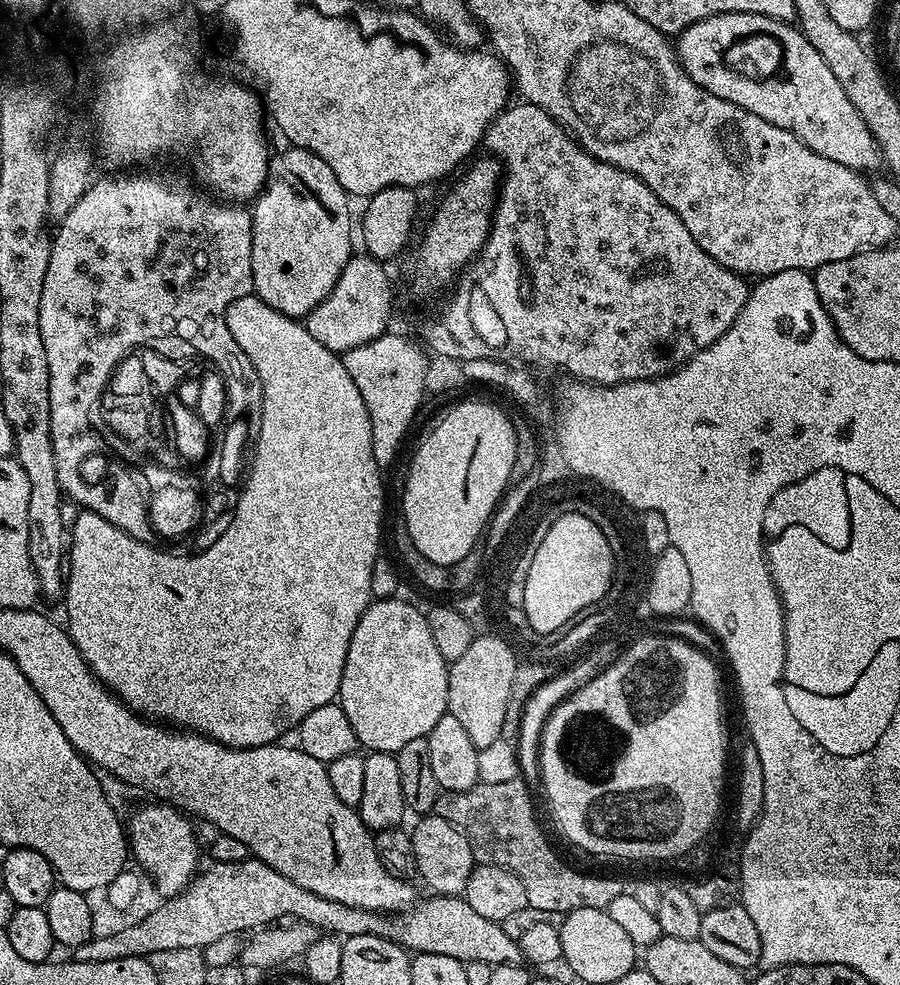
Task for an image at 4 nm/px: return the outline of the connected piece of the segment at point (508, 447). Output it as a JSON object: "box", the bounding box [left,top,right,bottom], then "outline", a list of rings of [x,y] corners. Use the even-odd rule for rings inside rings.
{"box":[404,400,516,559],"outline":[[[468,400],[454,405],[417,446],[404,484],[404,528],[424,553],[457,559],[469,552],[497,492],[509,487],[516,429],[502,409]]]}

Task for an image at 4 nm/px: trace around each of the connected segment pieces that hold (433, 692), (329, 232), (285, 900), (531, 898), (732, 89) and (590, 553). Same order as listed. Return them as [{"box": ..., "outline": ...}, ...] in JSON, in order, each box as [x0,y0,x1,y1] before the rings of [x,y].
[{"box":[338,599,449,753],"outline":[[[373,599],[358,626],[354,626],[354,638],[350,638],[350,650],[346,650],[338,703],[346,718],[350,718],[350,726],[354,726],[357,745],[365,744],[368,752],[396,753],[406,742],[427,737],[434,722],[448,711],[449,665],[438,654],[438,646],[434,646],[427,615],[400,599]]]},{"box":[250,146,354,318],"outline":[[[291,146],[285,147],[285,149],[285,152],[280,152],[277,156],[275,153],[269,159],[268,178],[265,180],[263,188],[260,189],[260,195],[256,197],[250,208],[252,214],[252,292],[262,302],[266,302],[266,306],[270,306],[282,314],[293,318],[307,318],[314,310],[314,306],[318,306],[334,290],[346,262],[354,254],[354,248],[352,248],[354,220],[352,224],[352,208],[348,205],[350,197],[338,182],[338,178],[334,178],[334,170],[330,170],[330,166],[326,166],[326,162],[322,162],[322,158],[318,158],[318,154],[314,154],[310,150]]]},{"box":[74,858,520,964],"outline":[[[245,858],[234,862],[212,862],[209,868],[199,873],[187,888],[182,889],[176,896],[164,898],[152,914],[147,915],[142,922],[136,922],[126,930],[118,934],[105,937],[93,936],[82,946],[74,949],[74,959],[78,962],[114,962],[118,958],[134,958],[135,956],[150,957],[153,953],[178,950],[179,948],[195,948],[202,950],[210,946],[210,942],[227,936],[239,937],[240,932],[251,934],[258,928],[266,928],[275,925],[283,916],[293,916],[293,921],[301,924],[312,924],[320,929],[321,933],[331,934],[337,938],[347,938],[358,934],[370,934],[381,936],[399,944],[401,948],[412,954],[425,952],[426,954],[446,954],[455,960],[481,960],[493,964],[519,964],[520,941],[510,938],[502,930],[499,922],[490,918],[482,918],[471,906],[464,901],[463,895],[437,896],[429,895],[429,900],[421,899],[413,903],[411,908],[405,908],[402,912],[385,914],[371,912],[370,910],[358,910],[354,906],[342,906],[342,902],[330,902],[330,898],[322,898],[318,894],[310,894],[310,890],[302,890],[302,886],[295,885],[282,874],[270,866],[266,866],[261,860]]]},{"box":[435,778,632,914],"outline":[[[517,778],[510,782],[494,782],[493,784],[474,785],[465,792],[444,792],[436,801],[435,815],[448,820],[453,826],[468,839],[472,848],[472,859],[476,864],[497,864],[514,874],[526,886],[528,906],[539,910],[554,910],[563,914],[573,912],[579,908],[602,908],[607,910],[610,902],[618,898],[620,888],[632,893],[632,878],[614,878],[612,876],[587,876],[568,864],[563,864],[556,857],[554,849],[548,845],[540,824],[536,821],[536,812],[532,809],[532,796],[528,785]]]},{"box":[674,14,881,174],"outline":[[[718,14],[684,29],[674,47],[680,65],[702,90],[734,102],[734,106],[742,106],[742,110],[750,110],[750,114],[758,114],[758,118],[766,118],[766,122],[774,122],[782,130],[790,130],[810,150],[830,158],[830,162],[842,162],[842,166],[861,174],[881,167],[880,147],[866,122],[862,122],[862,114],[854,110],[854,102],[846,98],[846,90],[842,90],[822,54],[810,46],[799,27],[762,14]]]},{"box":[525,514,614,634],"outline":[[[565,514],[562,518],[558,519],[558,522],[554,522],[554,526],[546,533],[546,538],[542,540],[537,550],[534,553],[534,560],[530,562],[529,573],[526,574],[526,586],[525,586],[525,614],[529,619],[530,626],[533,627],[537,634],[545,634],[548,632],[554,632],[563,629],[565,626],[571,625],[573,621],[577,619],[576,615],[587,613],[593,606],[599,605],[603,597],[607,594],[608,588],[612,584],[614,573],[614,561],[610,548],[610,543],[606,542],[606,537],[602,534],[602,531],[598,526],[594,526],[594,523],[589,519],[582,517],[579,514]]]}]

